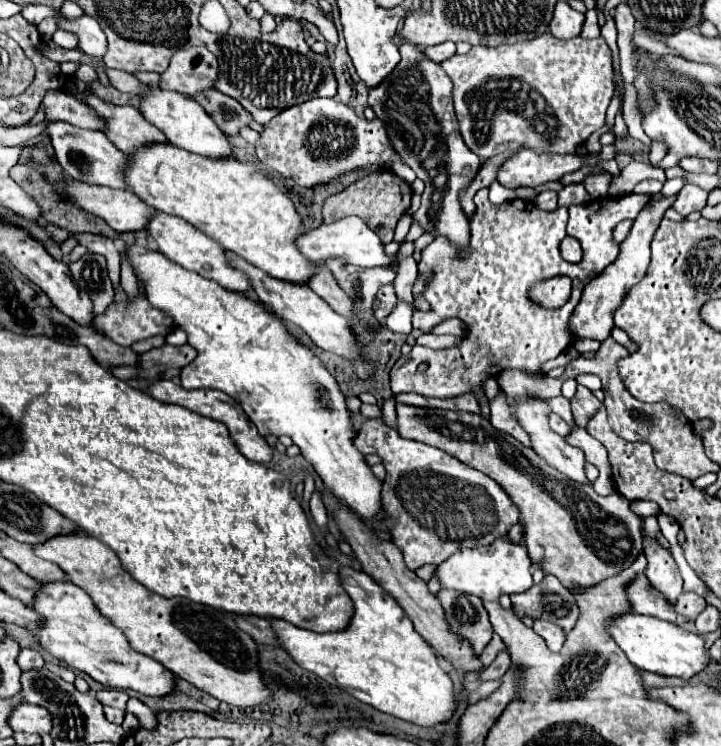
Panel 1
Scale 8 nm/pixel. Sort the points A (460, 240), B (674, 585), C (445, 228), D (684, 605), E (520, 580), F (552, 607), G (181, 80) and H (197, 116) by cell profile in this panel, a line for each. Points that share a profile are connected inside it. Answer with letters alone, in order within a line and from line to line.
A C
B
D
E
F
G
H

